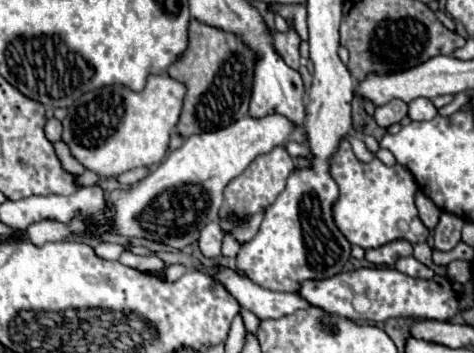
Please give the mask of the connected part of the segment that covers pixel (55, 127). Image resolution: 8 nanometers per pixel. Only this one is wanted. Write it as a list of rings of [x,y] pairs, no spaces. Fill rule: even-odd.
[[[51,117],[51,119],[47,121],[47,125],[45,125],[45,135],[47,135],[47,139],[51,139],[51,141],[55,143],[55,141],[61,139],[61,133],[63,133],[61,121],[55,119],[55,117]]]

